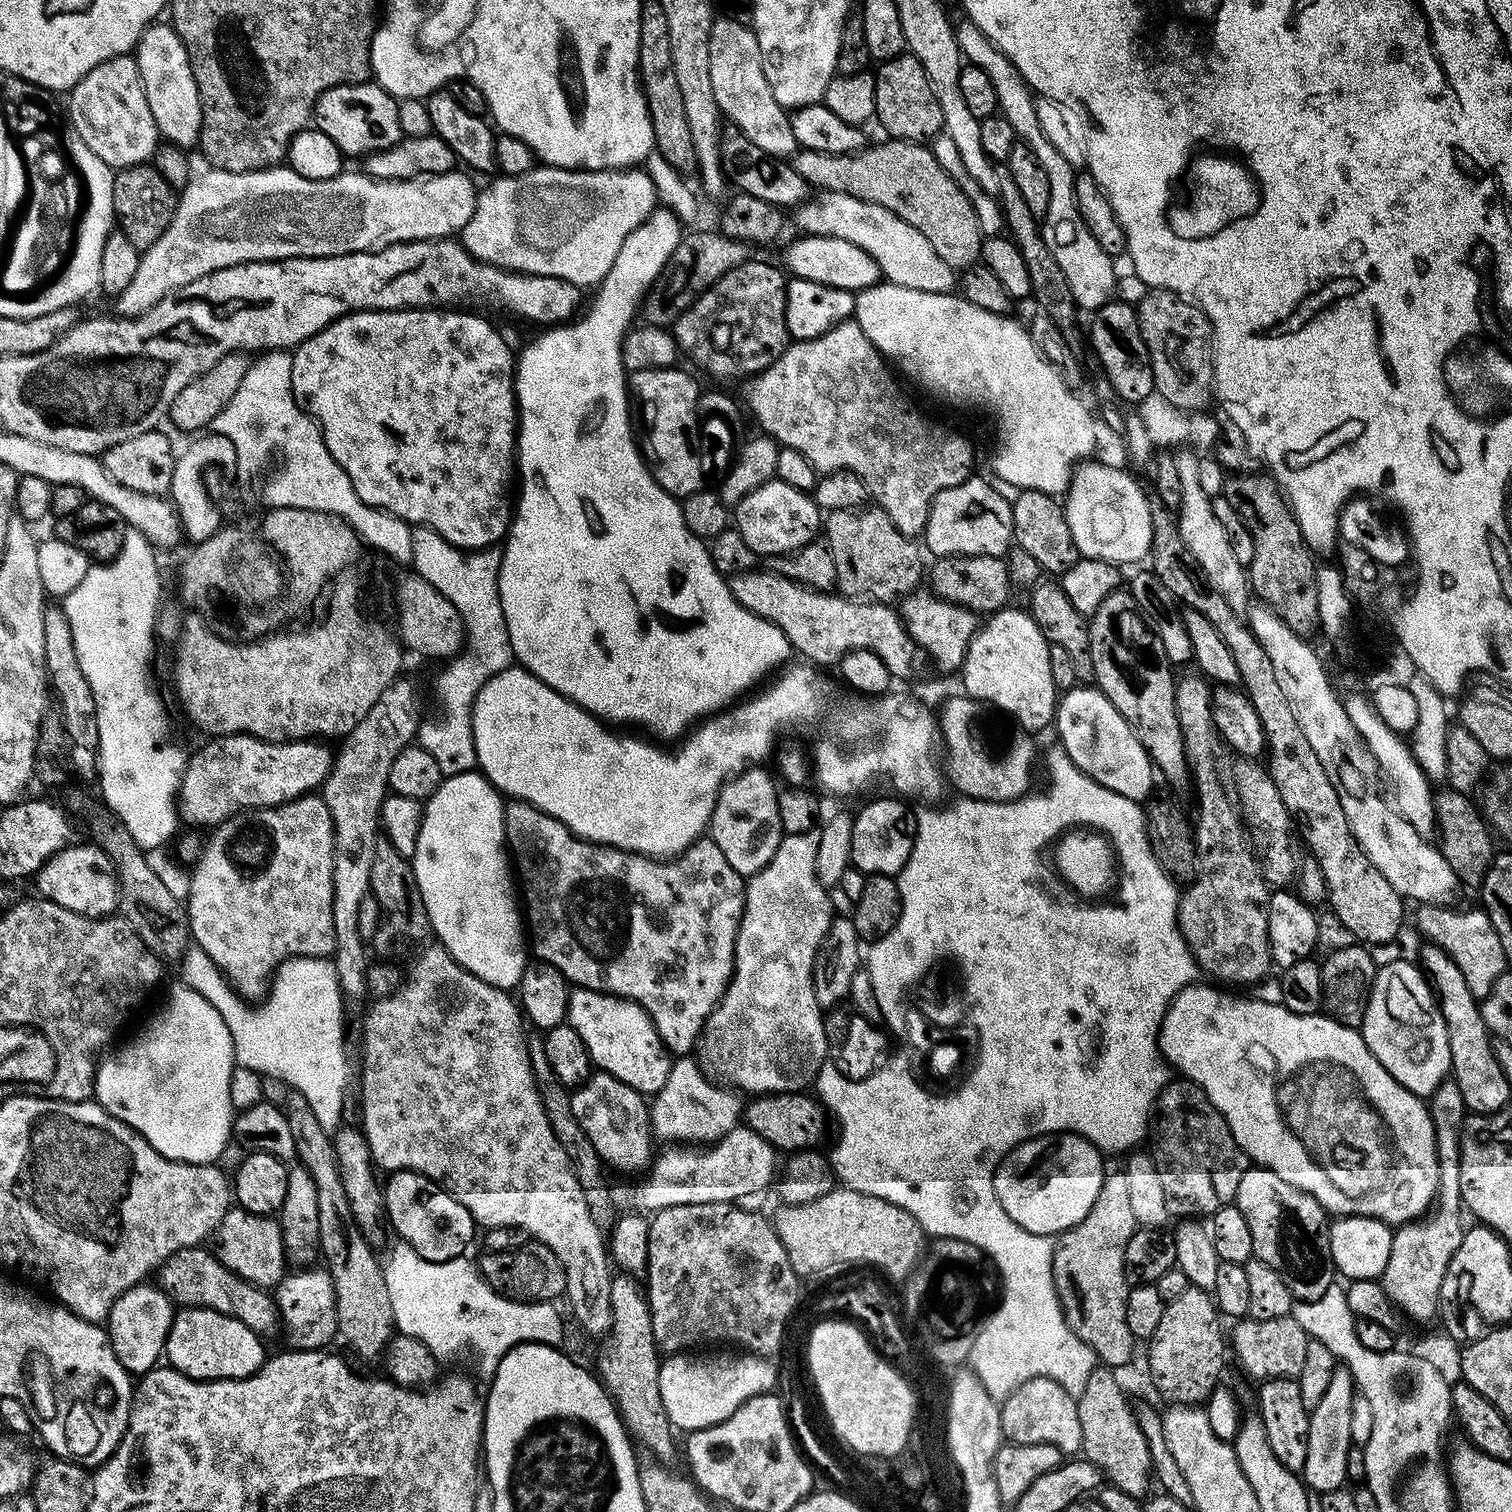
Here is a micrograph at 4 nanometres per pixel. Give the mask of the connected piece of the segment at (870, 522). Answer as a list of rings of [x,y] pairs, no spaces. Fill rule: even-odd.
[[[868,506],[863,510],[829,512],[822,532],[828,535],[826,543],[830,554],[834,554],[836,588],[843,595],[865,602],[896,602],[917,591],[916,583],[926,572],[926,560],[924,564],[920,557],[921,545],[902,534],[881,508]]]

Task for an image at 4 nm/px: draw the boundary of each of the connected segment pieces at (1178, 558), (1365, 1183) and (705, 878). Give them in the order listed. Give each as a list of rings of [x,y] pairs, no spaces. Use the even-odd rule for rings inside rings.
[[[1159,502],[1152,504],[1151,560],[1151,571],[1162,578],[1162,586],[1166,586],[1184,608],[1193,608],[1198,610],[1198,614],[1203,614],[1234,654],[1240,684],[1262,722],[1268,773],[1274,786],[1278,786],[1278,794],[1282,794],[1282,802],[1286,802],[1286,810],[1298,821],[1299,835],[1300,832],[1304,835],[1312,851],[1309,852],[1311,859],[1322,870],[1327,907],[1338,914],[1338,919],[1350,929],[1357,941],[1368,946],[1390,943],[1404,924],[1405,897],[1400,896],[1386,878],[1382,878],[1382,870],[1366,858],[1362,846],[1354,838],[1342,802],[1338,802],[1338,790],[1334,790],[1330,778],[1326,778],[1326,770],[1322,770],[1322,762],[1318,762],[1318,754],[1314,754],[1310,742],[1306,742],[1306,734],[1302,734],[1302,726],[1298,726],[1294,710],[1290,710],[1290,702],[1282,691],[1270,657],[1266,650],[1262,650],[1262,642],[1258,642],[1234,606],[1230,606],[1230,602],[1210,586],[1210,578],[1206,578],[1202,566],[1198,566],[1198,558],[1194,558],[1186,542],[1182,542],[1176,516]]]
[[[1200,983],[1187,984],[1168,1003],[1168,1008],[1164,1011],[1164,1020],[1158,1029],[1160,1055],[1166,1058],[1167,1063],[1175,1071],[1176,1068],[1180,1071],[1177,1073],[1181,1077],[1194,1081],[1210,1098],[1210,1102],[1214,1102],[1214,1106],[1226,1118],[1238,1146],[1247,1154],[1249,1161],[1253,1165],[1274,1170],[1274,1174],[1278,1174],[1278,1178],[1286,1178],[1286,1182],[1290,1182],[1290,1186],[1298,1186],[1298,1190],[1318,1198],[1324,1211],[1336,1218],[1365,1216],[1380,1220],[1389,1226],[1399,1226],[1413,1223],[1425,1215],[1431,1209],[1440,1185],[1440,1163],[1436,1153],[1436,1128],[1432,1125],[1432,1113],[1429,1105],[1421,1097],[1415,1096],[1413,1092],[1403,1088],[1388,1073],[1386,1066],[1382,1066],[1382,1062],[1378,1062],[1378,1058],[1374,1058],[1374,1054],[1366,1046],[1363,1035],[1357,1029],[1347,1028],[1338,1021],[1331,1020],[1327,1014],[1299,1016],[1286,1010],[1281,1003],[1268,1004],[1259,998],[1247,1000],[1244,996],[1231,996],[1228,992],[1219,992],[1218,989],[1211,988],[1208,984]],[[1316,1058],[1330,1058],[1336,1062],[1344,1062],[1346,1066],[1354,1068],[1354,1072],[1362,1080],[1278,1080],[1286,1072],[1296,1068],[1298,1064],[1302,1064],[1306,1060],[1316,1060]]]
[[[536,808],[536,816],[528,816],[528,812],[524,812],[524,816],[512,816],[512,824],[516,824],[516,836],[524,832],[524,836],[520,836],[520,844],[516,844],[516,840],[506,840],[506,842],[520,885],[526,928],[530,933],[531,955],[535,959],[550,962],[550,966],[558,966],[558,970],[562,970],[562,974],[573,985],[623,996],[626,1000],[635,1000],[654,1022],[660,1041],[669,1053],[676,1058],[689,1055],[700,1039],[700,1032],[708,1021],[708,1015],[716,1009],[724,996],[724,991],[728,989],[728,983],[732,981],[732,967],[736,965],[736,935],[740,929],[740,916],[744,913],[745,877],[737,874],[734,866],[726,862],[722,850],[716,848],[716,843],[711,838],[699,838],[680,855],[659,860],[638,854],[635,849],[583,840],[574,835],[560,820],[547,815],[540,808]],[[532,820],[548,820],[548,824],[536,824],[536,828],[532,828]]]

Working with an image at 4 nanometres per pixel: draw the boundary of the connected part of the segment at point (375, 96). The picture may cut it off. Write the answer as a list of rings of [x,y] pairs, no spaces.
[[[339,84],[326,90],[318,98],[312,111],[314,127],[326,138],[334,138],[334,146],[345,157],[371,156],[394,146],[404,136],[402,126],[398,126],[398,100],[391,96],[381,84]]]

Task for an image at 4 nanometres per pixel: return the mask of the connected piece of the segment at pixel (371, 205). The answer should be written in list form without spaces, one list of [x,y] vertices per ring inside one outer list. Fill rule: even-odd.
[[[287,166],[263,168],[257,172],[223,172],[217,168],[207,171],[201,176],[200,173],[193,175],[192,181],[179,193],[174,218],[170,222],[170,226],[166,226],[166,234],[162,234],[162,238],[158,238],[158,242],[154,242],[154,246],[150,246],[142,253],[138,262],[138,271],[134,273],[134,279],[130,281],[130,286],[126,286],[126,290],[122,290],[122,294],[115,297],[116,309],[114,312],[117,317],[140,316],[144,312],[149,312],[159,300],[166,298],[174,290],[178,290],[198,278],[209,276],[211,272],[217,272],[235,264],[249,264],[251,260],[289,260],[299,256],[341,256],[351,252],[377,252],[391,244],[405,244],[411,240],[439,240],[455,237],[463,232],[466,222],[470,222],[470,214],[476,209],[478,195],[478,184],[475,184],[471,180],[473,177],[464,170],[453,170],[441,176],[419,176],[409,180],[376,180],[373,176],[360,170],[357,172],[341,170],[334,178],[311,180],[310,178],[302,178],[302,174],[298,174],[293,168]]]

